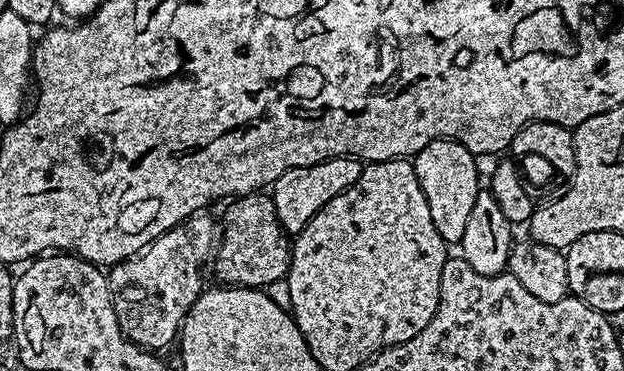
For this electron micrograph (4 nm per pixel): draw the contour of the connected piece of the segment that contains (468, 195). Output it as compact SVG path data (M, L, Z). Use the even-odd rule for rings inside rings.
M434 139L430 144L413 156L416 177L424 189L436 233L447 245L461 244L464 237L464 223L468 221L470 201L478 196L478 167L470 151L462 143L452 139Z

